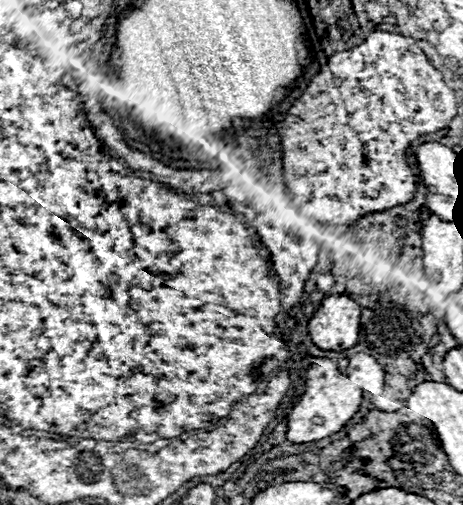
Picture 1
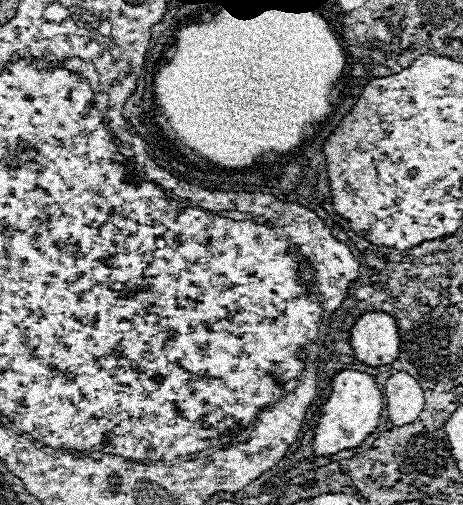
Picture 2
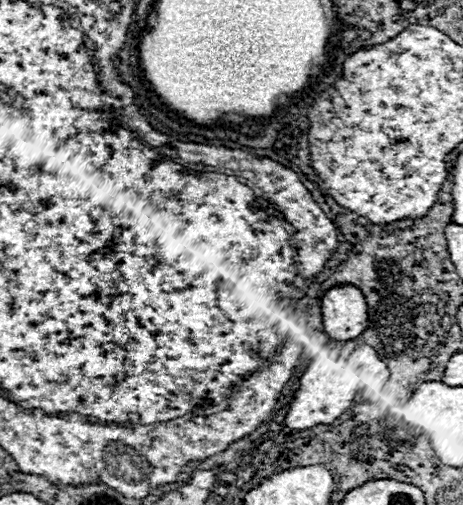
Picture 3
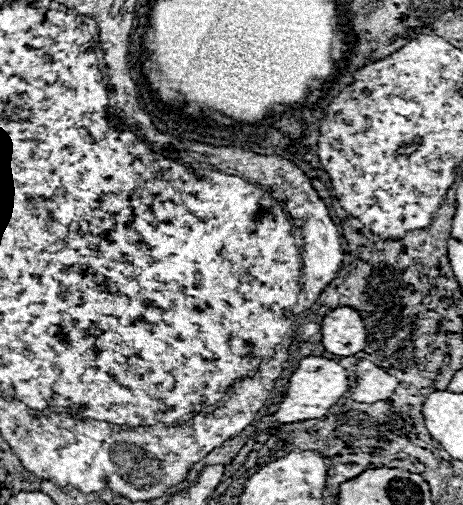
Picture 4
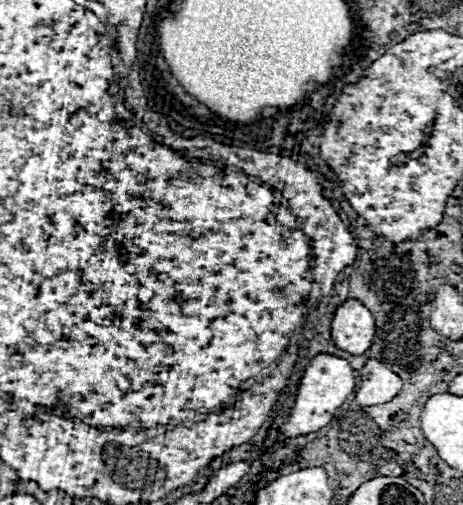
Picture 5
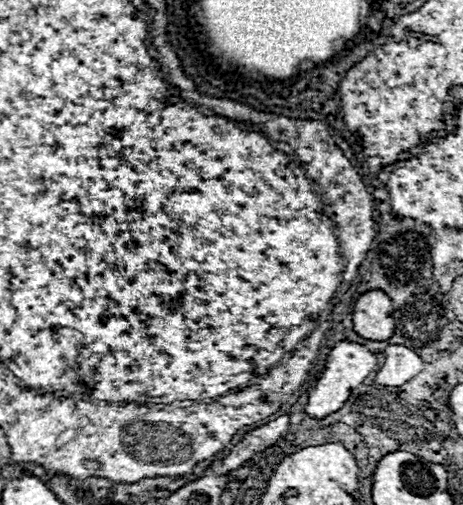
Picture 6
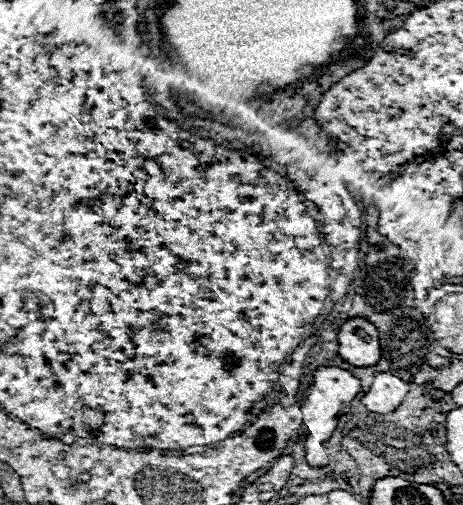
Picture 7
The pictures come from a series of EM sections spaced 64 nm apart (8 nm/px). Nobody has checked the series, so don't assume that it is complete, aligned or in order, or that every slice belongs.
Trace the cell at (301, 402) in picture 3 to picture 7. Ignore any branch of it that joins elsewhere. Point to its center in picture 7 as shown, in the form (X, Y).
(333, 388)

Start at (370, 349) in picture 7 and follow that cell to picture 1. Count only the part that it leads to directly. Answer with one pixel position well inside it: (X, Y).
(335, 324)

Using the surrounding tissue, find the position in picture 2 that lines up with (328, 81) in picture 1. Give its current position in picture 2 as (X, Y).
(367, 106)

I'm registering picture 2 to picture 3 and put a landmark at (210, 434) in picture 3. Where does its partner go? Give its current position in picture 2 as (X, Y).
(239, 469)

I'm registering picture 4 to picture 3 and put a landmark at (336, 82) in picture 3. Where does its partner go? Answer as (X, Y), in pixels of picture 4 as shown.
(341, 90)

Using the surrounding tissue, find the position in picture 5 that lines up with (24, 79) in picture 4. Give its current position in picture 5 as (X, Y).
(25, 71)

